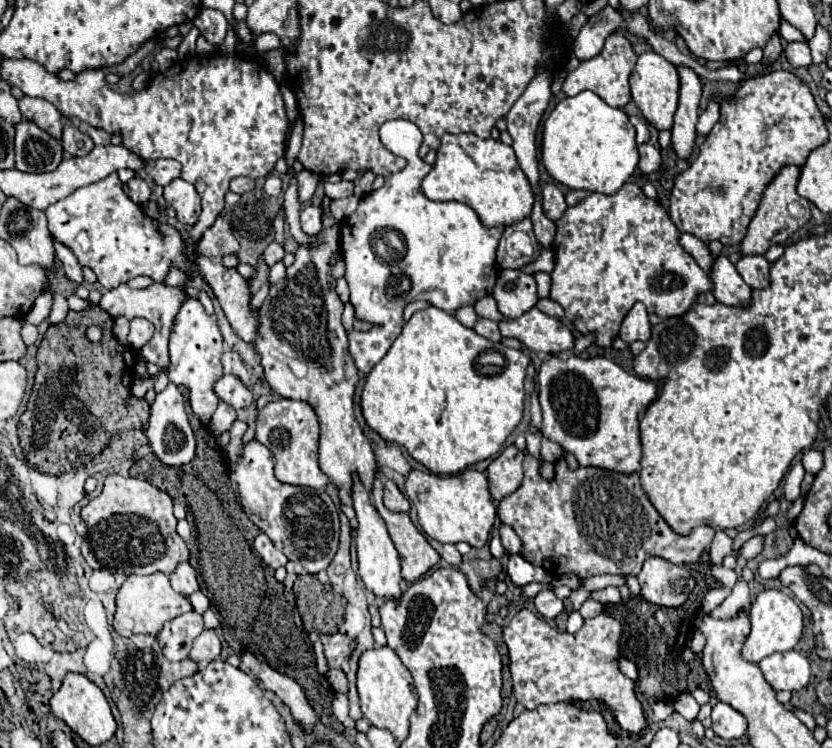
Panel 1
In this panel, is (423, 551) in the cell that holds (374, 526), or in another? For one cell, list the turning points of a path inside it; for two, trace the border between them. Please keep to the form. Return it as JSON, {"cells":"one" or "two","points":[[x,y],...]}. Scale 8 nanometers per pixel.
{"cells":"two","points":[[370,493],[372,501],[375,503],[379,514],[383,517],[389,531],[389,536],[397,549],[401,563],[401,576],[404,578],[405,584]]}

